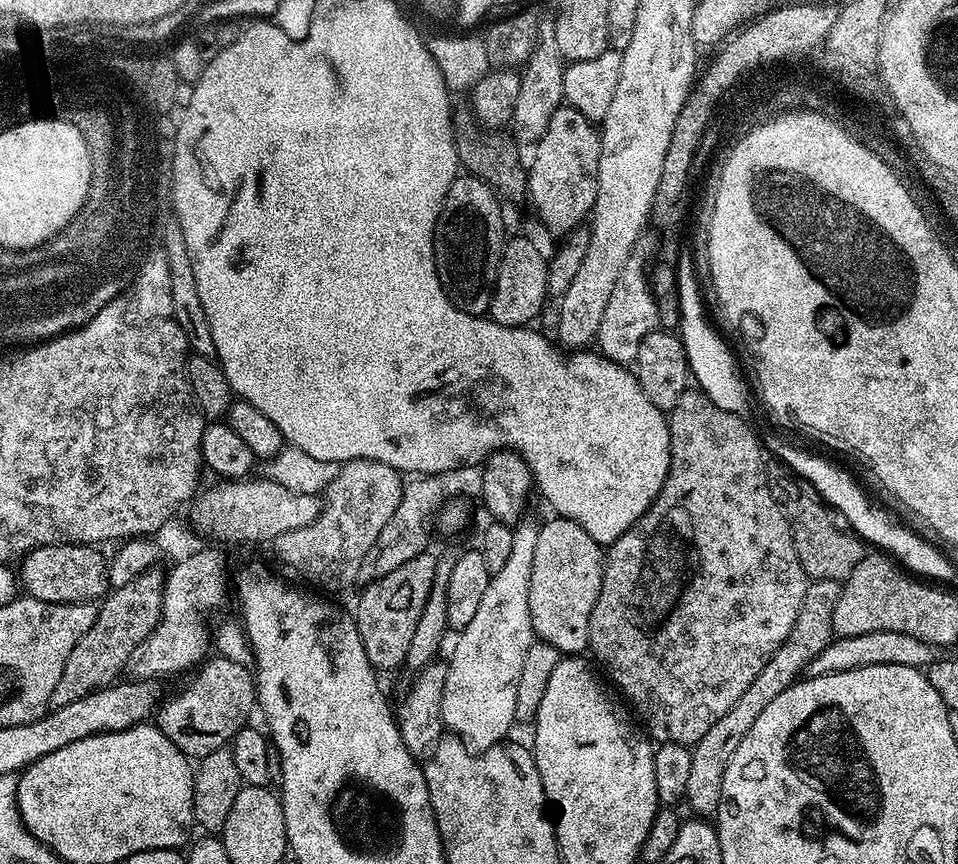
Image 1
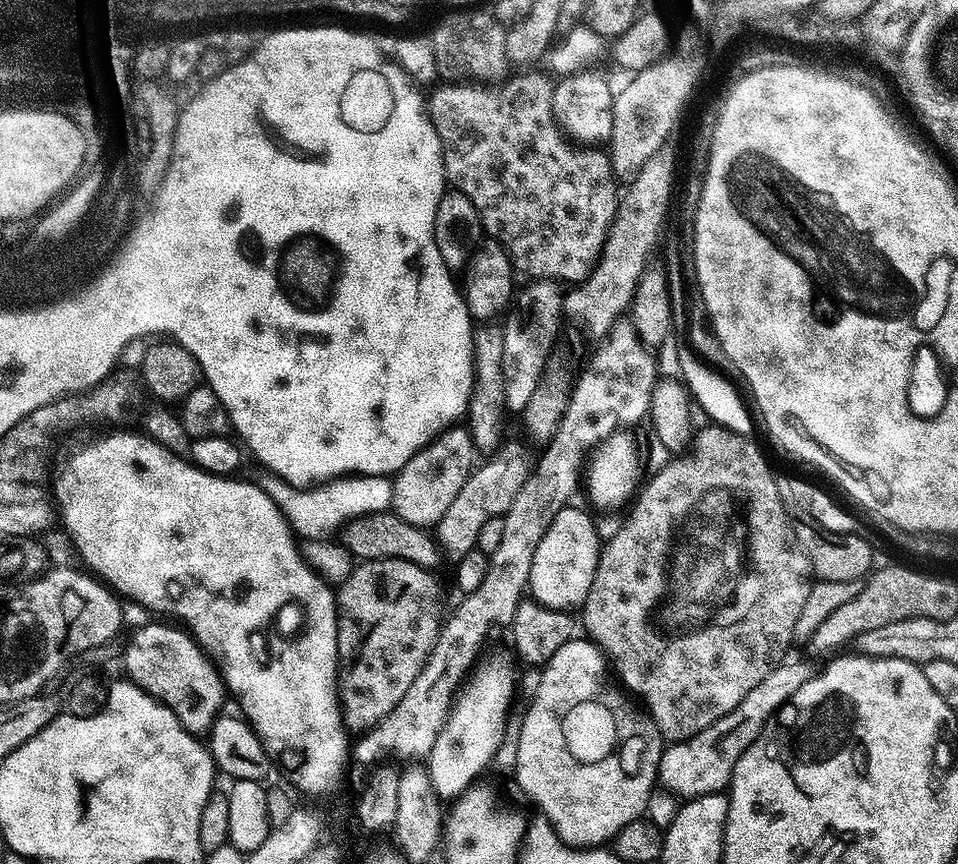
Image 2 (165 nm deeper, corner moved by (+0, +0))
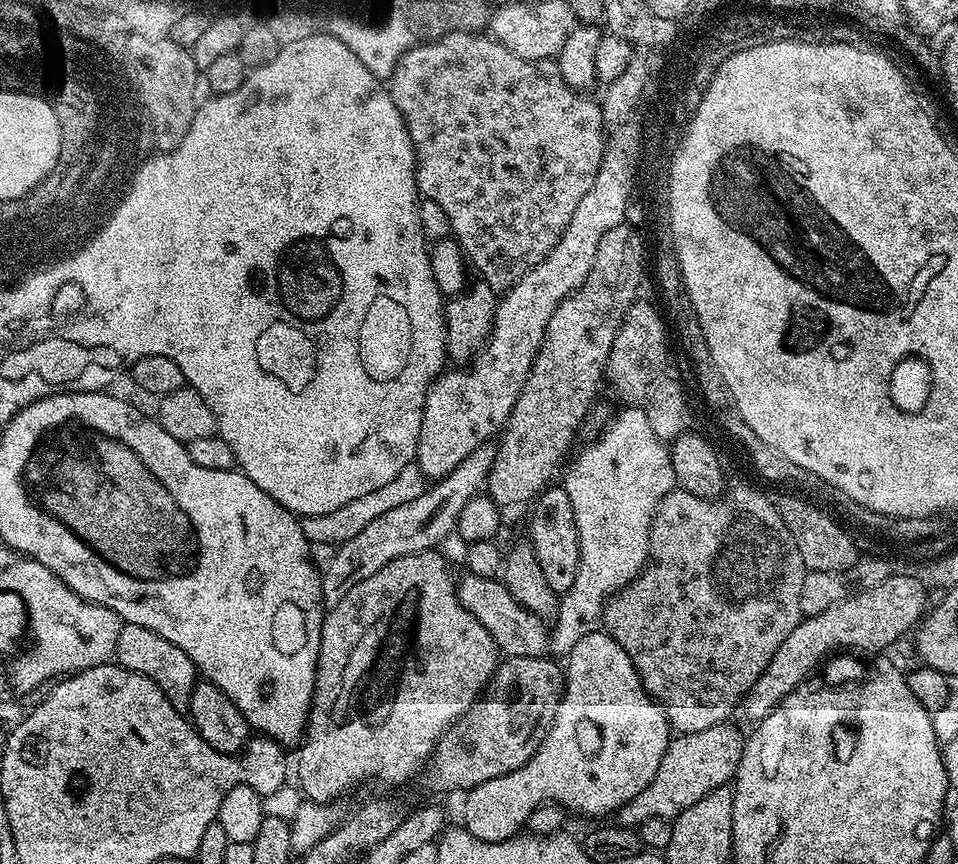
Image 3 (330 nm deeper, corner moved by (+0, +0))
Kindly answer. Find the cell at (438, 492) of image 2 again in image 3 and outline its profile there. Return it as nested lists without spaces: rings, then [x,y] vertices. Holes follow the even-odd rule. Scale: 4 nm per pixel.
[[[569,230],[564,231],[564,237],[556,243],[554,250],[550,250],[550,254],[542,258],[538,266],[534,266],[534,270],[527,272],[515,286],[499,297],[492,335],[484,343],[483,350],[472,359],[472,363],[453,367],[453,372],[441,371],[432,381],[422,410],[422,426],[414,461],[429,481],[435,482],[450,474],[454,466],[458,466],[458,462],[470,454],[470,450],[478,450],[478,446],[499,437],[514,410],[514,402],[518,402],[518,394],[530,374],[532,364],[536,361],[554,310],[558,310],[561,302],[580,288],[582,282],[586,282],[590,266],[594,266],[594,254],[598,254],[598,242],[602,242],[602,238],[603,236],[584,236],[584,232],[580,232],[580,236],[572,236]]]

